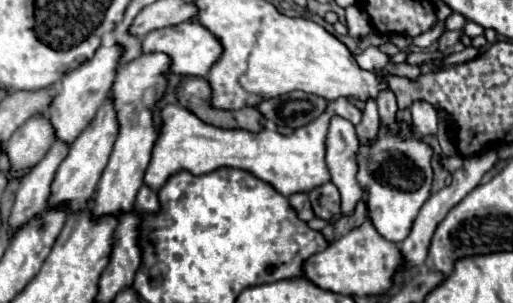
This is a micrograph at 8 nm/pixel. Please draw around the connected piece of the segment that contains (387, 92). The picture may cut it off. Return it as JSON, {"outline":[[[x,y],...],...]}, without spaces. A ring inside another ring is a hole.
{"outline":[[[384,88],[378,92],[376,98],[378,104],[378,112],[380,112],[380,120],[386,120],[386,124],[394,124],[396,112],[398,112],[398,104],[396,104],[396,96],[390,88]]]}

